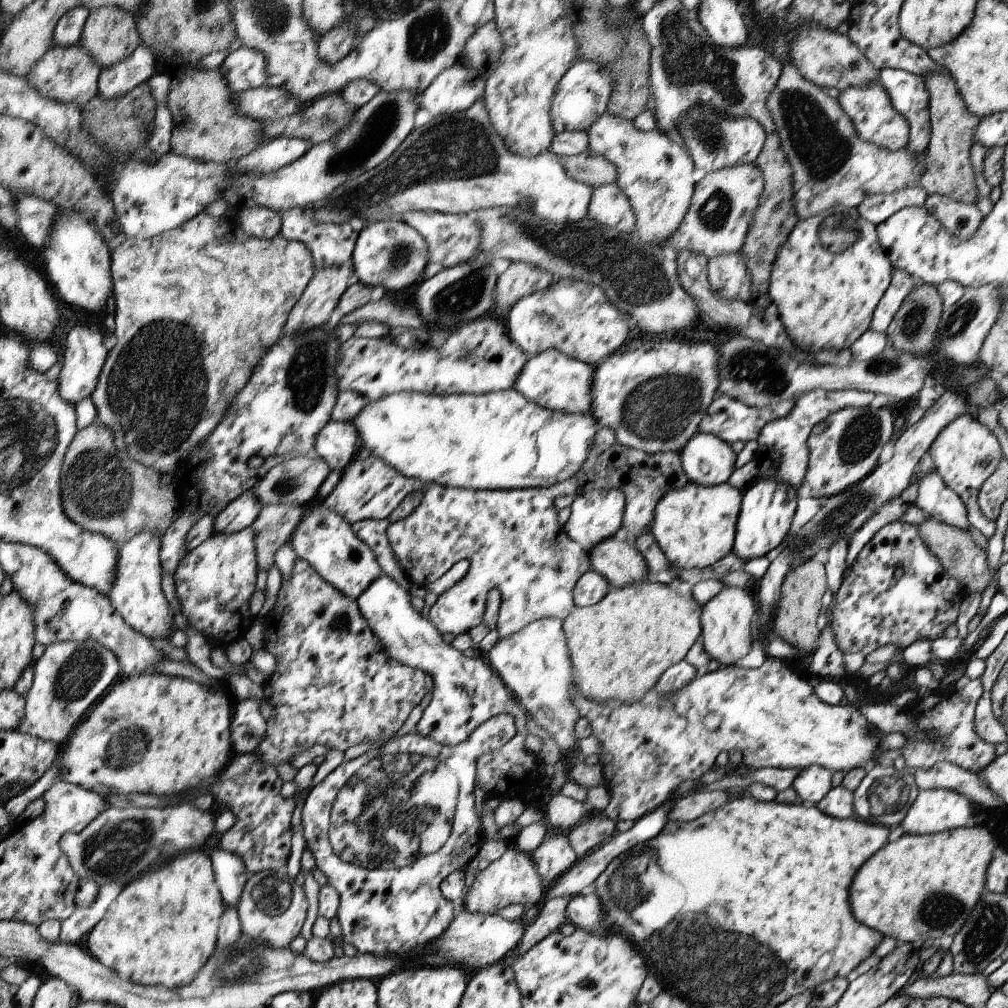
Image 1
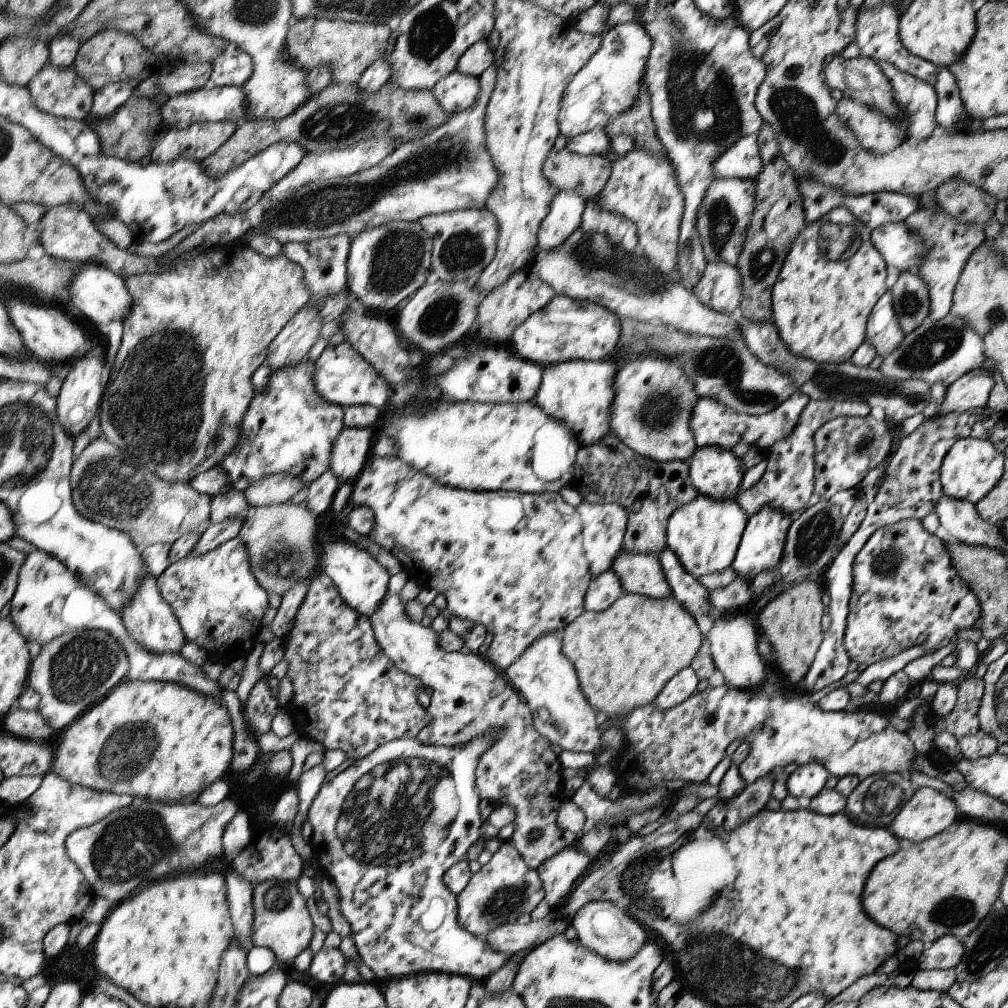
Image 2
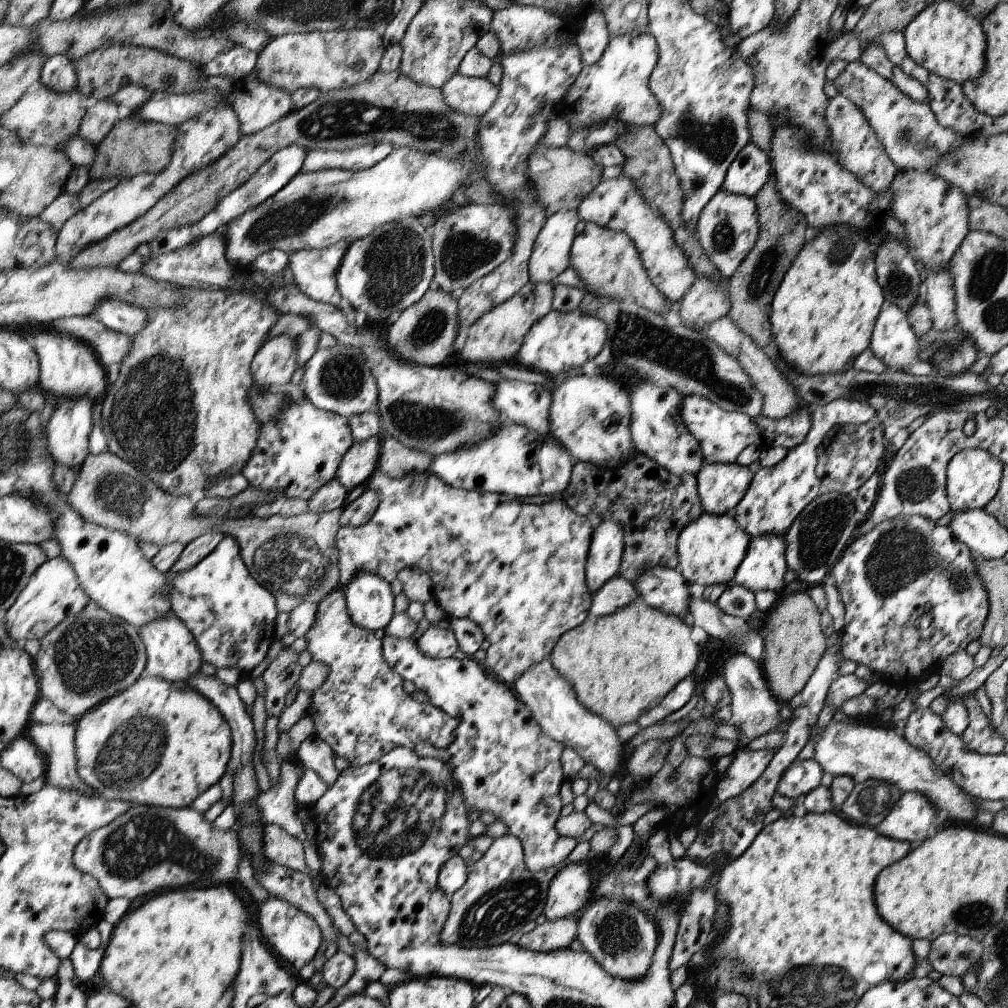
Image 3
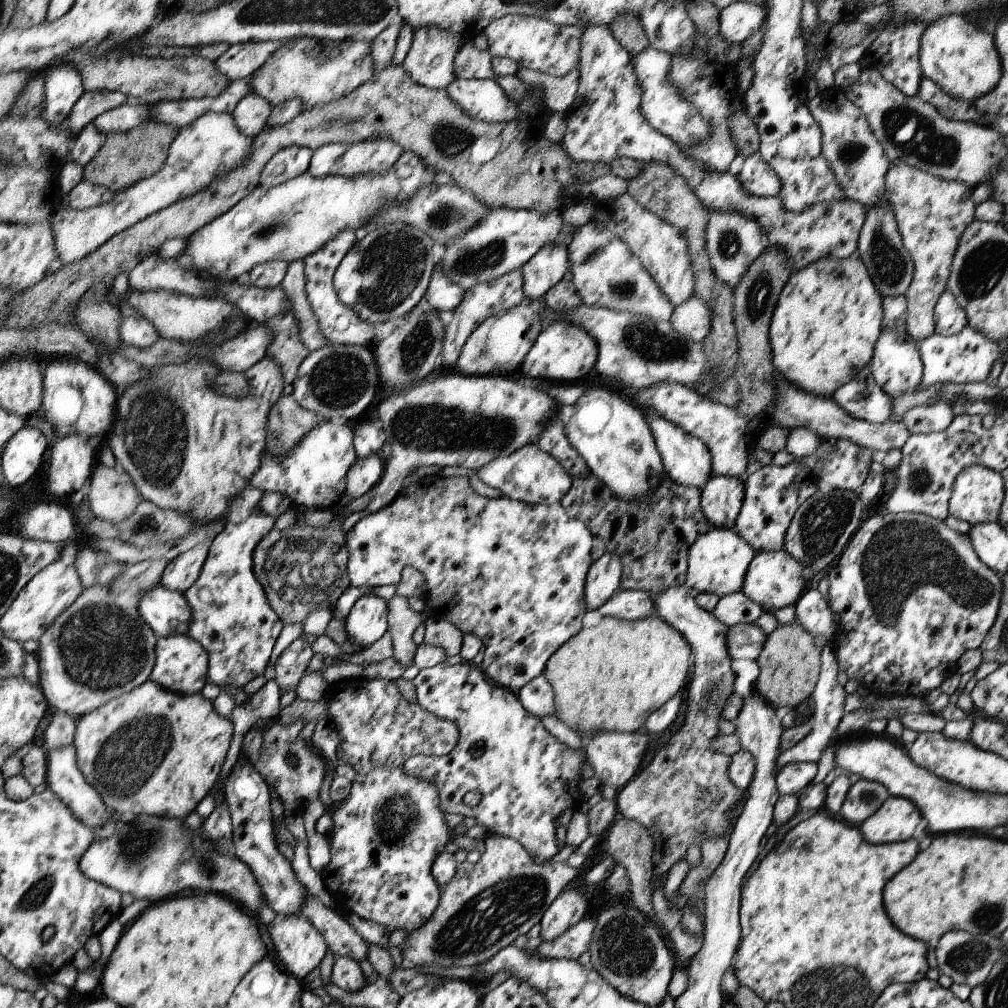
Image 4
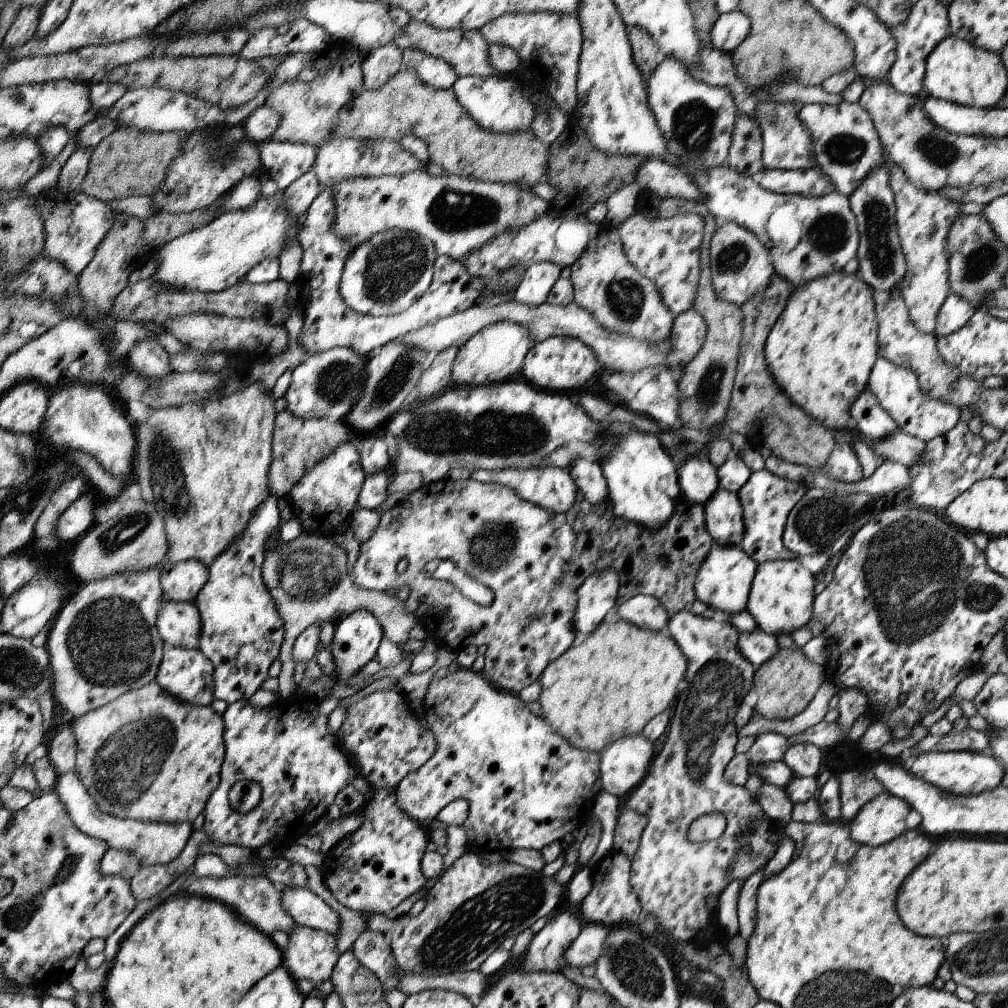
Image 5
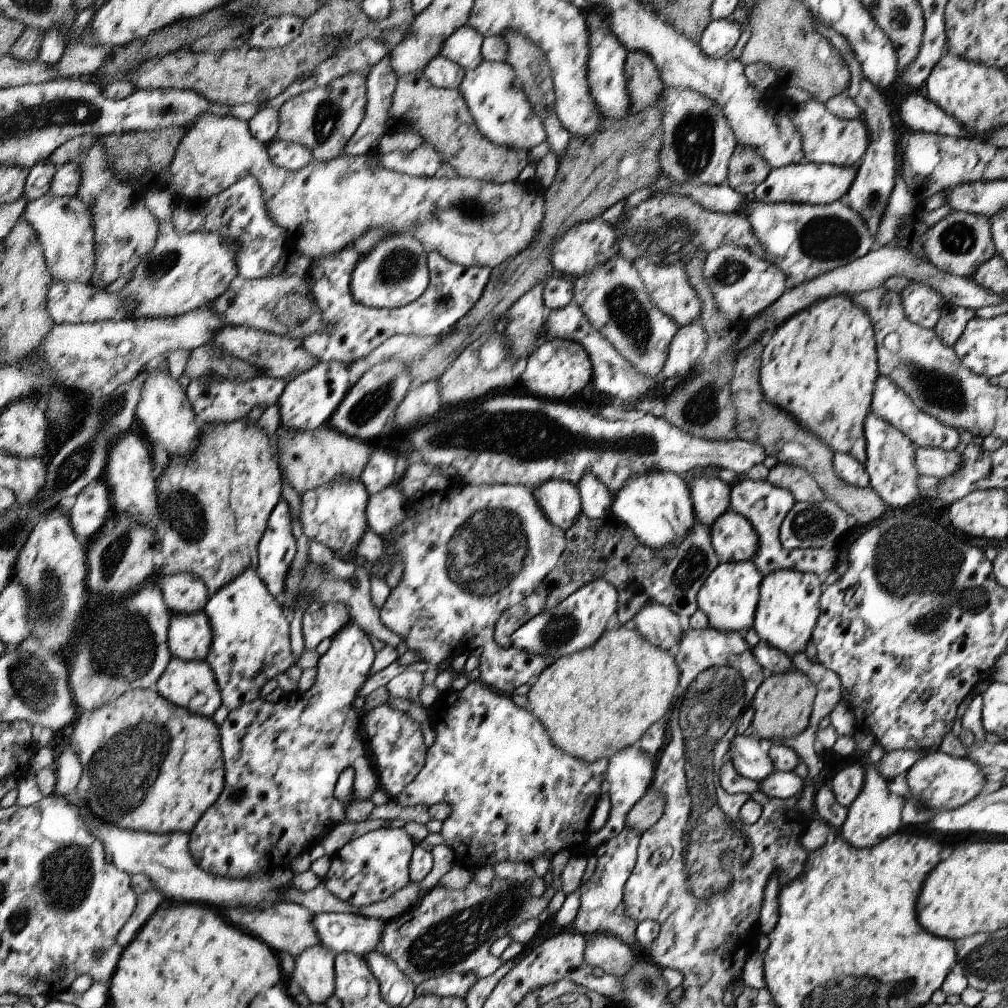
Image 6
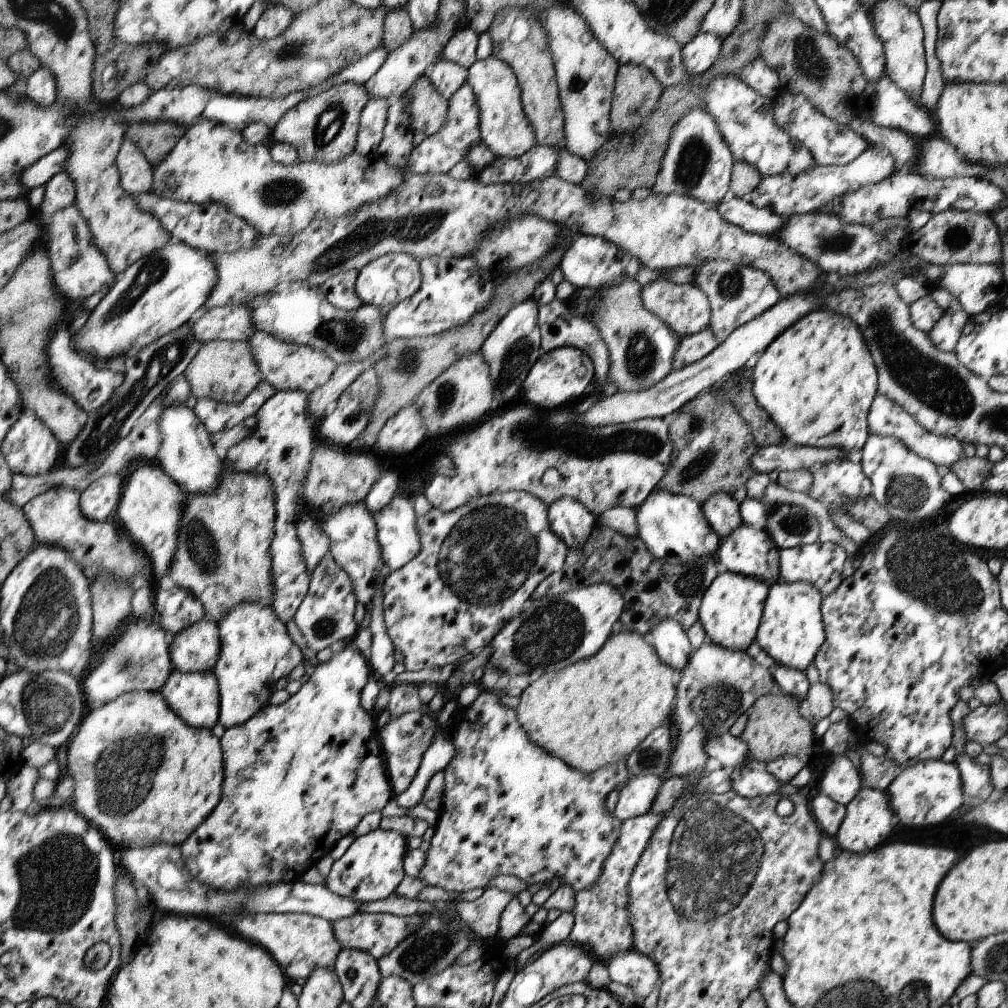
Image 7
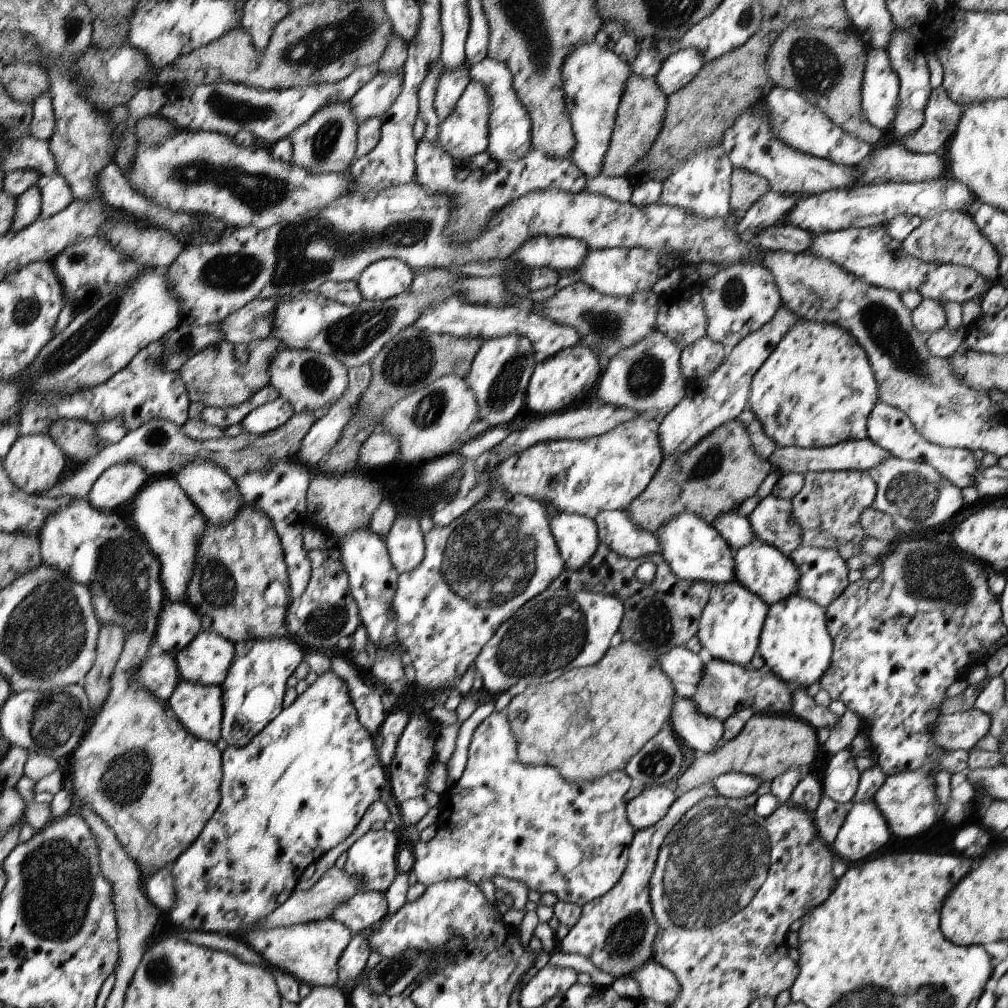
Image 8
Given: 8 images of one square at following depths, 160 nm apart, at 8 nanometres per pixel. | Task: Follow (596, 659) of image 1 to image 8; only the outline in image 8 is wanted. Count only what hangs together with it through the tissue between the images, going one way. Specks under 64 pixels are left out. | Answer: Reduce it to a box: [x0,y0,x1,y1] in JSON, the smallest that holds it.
[507,641,672,782]

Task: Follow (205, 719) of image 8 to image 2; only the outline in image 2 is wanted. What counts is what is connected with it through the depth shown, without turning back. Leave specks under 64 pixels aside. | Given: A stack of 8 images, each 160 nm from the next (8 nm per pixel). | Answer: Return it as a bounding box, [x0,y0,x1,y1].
[122,571,187,653]

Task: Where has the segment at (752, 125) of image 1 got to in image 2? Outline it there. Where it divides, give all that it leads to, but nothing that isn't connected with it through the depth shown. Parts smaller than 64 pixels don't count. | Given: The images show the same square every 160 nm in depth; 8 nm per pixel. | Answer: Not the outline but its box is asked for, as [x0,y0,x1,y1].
[716,135,762,181]

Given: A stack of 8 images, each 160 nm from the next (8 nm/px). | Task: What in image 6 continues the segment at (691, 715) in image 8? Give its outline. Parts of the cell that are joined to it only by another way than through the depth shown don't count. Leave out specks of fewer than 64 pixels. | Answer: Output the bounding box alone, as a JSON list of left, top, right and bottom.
[727,734,774,782]

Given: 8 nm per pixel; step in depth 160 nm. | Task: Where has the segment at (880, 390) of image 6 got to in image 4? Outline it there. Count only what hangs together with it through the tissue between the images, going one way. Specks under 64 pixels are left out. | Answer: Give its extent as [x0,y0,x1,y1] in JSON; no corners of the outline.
[869,330,955,434]

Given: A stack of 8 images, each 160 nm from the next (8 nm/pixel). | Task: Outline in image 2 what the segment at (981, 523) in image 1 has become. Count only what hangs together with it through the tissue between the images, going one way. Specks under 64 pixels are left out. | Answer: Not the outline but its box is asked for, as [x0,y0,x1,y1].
[940,437,1005,504]

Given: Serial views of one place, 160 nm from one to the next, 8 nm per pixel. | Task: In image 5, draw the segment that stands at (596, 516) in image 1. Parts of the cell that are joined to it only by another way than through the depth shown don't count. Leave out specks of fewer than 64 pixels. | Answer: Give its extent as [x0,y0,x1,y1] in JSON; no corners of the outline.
[574,567,619,644]

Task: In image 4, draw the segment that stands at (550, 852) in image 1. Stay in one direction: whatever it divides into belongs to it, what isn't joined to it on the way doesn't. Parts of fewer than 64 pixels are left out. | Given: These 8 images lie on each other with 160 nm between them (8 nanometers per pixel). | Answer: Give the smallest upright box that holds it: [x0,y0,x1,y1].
[539,889,586,941]

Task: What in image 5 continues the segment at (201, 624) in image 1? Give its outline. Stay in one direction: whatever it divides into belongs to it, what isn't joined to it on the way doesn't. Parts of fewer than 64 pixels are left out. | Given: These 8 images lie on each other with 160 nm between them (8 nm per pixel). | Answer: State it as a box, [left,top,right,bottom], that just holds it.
[195,494,284,705]

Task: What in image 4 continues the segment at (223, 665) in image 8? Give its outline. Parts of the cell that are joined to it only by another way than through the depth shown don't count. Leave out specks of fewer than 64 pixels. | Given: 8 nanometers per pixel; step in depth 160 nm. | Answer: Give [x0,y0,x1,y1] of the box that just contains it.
[139,584,192,637]

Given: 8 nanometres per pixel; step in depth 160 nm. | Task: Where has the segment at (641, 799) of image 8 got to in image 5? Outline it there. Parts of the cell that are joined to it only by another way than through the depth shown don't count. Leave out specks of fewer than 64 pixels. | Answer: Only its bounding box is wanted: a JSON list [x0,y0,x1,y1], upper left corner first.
[601,736,654,803]

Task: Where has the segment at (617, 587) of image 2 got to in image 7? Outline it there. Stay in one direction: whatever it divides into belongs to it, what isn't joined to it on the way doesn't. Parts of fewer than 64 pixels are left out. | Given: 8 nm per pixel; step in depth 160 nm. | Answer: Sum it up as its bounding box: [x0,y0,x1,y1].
[644,619,694,672]

